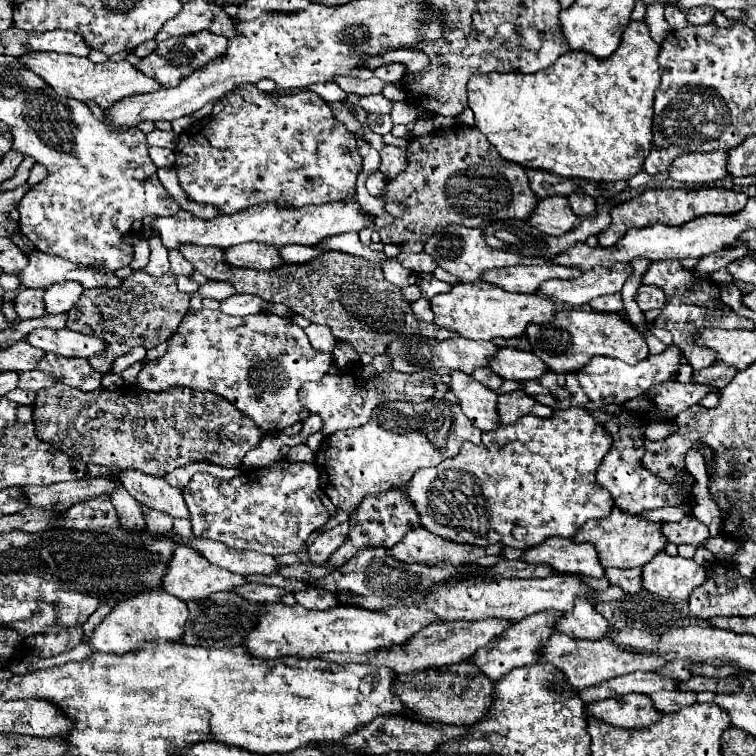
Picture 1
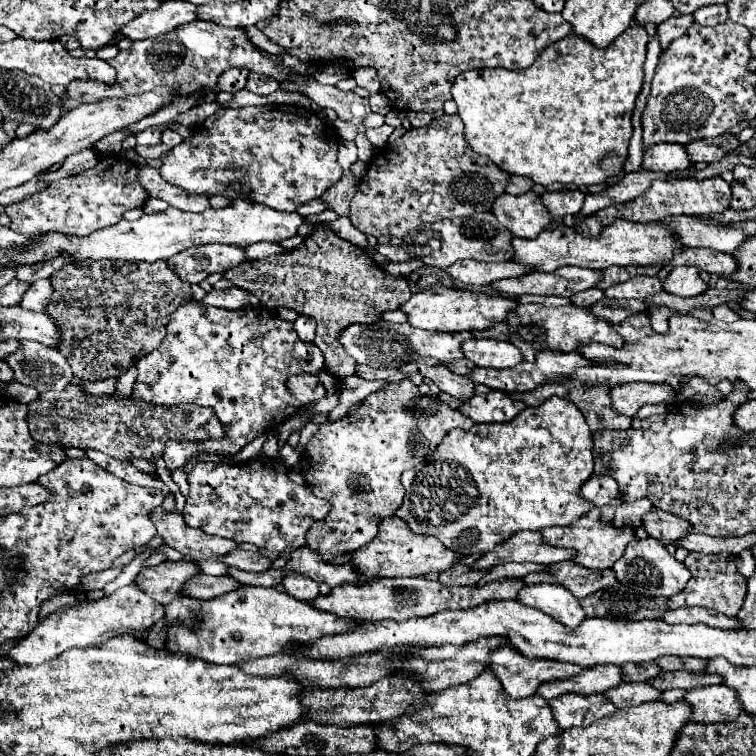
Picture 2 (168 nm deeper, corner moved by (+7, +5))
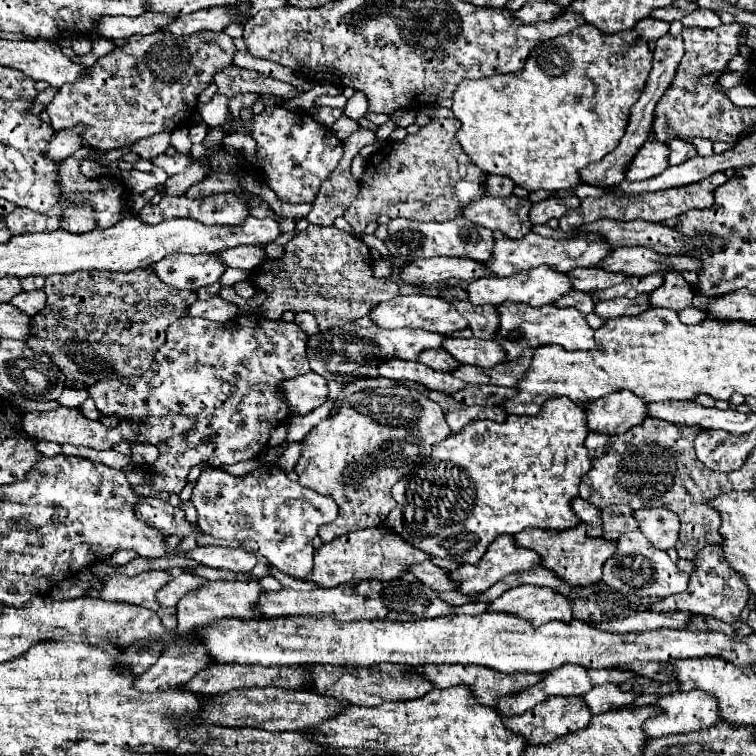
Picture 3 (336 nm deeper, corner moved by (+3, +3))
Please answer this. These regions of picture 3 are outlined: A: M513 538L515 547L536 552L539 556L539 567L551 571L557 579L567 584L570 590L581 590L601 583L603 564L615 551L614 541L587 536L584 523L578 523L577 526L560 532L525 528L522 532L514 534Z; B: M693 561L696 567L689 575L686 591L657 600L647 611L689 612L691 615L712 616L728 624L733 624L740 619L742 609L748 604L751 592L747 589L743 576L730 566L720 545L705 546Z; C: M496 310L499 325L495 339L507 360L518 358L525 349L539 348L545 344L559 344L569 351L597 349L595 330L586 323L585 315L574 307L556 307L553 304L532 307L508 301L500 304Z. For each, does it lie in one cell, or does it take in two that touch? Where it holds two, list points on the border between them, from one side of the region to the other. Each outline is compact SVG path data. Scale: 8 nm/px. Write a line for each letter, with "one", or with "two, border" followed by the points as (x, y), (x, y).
A: one
B: one
C: one

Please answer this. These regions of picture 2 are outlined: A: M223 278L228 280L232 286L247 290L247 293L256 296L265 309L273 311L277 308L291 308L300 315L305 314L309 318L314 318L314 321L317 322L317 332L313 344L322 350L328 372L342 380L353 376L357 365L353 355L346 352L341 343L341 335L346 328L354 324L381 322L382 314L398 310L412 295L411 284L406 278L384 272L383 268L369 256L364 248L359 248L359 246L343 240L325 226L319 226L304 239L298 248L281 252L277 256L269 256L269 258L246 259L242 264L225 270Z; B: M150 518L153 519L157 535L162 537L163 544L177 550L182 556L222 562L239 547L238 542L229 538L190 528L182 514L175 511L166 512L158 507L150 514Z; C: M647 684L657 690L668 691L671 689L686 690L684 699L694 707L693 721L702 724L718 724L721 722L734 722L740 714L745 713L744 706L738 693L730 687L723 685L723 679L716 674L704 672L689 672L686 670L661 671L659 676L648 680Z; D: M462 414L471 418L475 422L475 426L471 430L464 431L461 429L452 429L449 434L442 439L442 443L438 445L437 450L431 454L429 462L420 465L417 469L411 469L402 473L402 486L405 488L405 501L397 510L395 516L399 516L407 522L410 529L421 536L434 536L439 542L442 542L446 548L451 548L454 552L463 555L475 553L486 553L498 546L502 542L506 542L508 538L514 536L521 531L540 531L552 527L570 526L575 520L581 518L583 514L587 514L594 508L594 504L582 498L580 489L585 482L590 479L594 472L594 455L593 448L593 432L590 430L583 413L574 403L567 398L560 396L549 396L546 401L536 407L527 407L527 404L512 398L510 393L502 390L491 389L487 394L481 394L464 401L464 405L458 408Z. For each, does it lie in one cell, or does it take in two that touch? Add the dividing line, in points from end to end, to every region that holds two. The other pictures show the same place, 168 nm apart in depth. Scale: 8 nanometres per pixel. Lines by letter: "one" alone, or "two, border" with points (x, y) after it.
A: one
B: one
C: two, border (722, 685), (707, 684), (693, 687), (686, 691)
D: two, border (526, 408), (522, 409), (508, 421), (475, 423)

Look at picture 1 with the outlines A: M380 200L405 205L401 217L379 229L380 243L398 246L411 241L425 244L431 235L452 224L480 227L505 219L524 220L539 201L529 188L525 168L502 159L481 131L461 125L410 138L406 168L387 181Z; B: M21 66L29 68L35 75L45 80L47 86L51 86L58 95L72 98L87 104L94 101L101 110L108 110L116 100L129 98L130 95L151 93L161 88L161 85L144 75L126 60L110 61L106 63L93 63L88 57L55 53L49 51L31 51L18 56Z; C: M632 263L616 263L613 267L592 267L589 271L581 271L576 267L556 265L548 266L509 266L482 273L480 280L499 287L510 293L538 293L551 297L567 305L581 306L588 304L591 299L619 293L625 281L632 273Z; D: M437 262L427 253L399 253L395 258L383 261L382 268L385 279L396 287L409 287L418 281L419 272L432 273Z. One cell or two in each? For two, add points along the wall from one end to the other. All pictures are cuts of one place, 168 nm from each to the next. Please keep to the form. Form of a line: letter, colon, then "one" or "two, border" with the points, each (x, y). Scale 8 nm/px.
A: one
B: one
C: two, border (584, 272), (574, 278), (547, 279), (536, 288), (536, 291)
D: two, border (393, 258), (405, 266), (416, 274)

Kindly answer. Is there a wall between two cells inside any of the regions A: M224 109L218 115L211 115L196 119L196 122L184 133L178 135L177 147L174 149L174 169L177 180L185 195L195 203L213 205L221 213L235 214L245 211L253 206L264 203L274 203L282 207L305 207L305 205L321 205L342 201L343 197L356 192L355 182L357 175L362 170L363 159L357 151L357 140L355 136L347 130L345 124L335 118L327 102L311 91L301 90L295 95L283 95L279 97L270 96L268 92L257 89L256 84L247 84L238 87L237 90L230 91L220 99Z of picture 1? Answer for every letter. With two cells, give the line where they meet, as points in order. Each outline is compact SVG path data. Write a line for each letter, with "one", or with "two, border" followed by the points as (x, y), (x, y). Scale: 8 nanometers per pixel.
A: one

